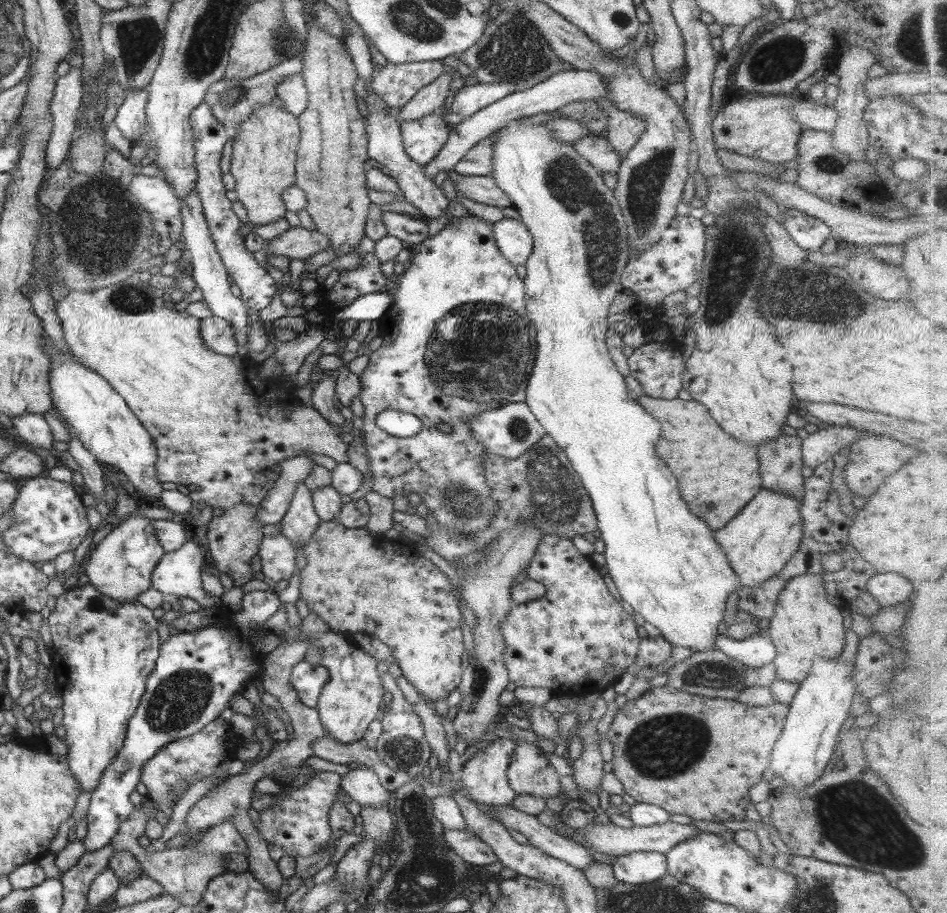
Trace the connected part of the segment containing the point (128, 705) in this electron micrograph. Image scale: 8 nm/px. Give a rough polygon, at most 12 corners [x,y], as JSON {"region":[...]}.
{"region":[[90,583],[52,603],[66,758],[94,792],[160,652],[158,619]]}

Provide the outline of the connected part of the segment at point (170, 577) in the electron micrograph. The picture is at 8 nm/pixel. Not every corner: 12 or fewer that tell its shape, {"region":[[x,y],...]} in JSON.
{"region":[[195,540],[164,553],[151,586],[170,599],[193,598],[221,606],[200,572],[204,550]]}

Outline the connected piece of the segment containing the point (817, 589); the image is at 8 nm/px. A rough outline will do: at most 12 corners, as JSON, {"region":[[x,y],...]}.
{"region":[[820,574],[794,576],[766,631],[775,680],[800,684],[846,633]]}

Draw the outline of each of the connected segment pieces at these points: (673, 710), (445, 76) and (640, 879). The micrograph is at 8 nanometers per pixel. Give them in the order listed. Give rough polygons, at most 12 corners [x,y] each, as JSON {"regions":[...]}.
{"regions":[[[652,687],[615,713],[636,802],[744,821],[789,710]],[[452,69],[422,87],[396,116],[438,113],[451,100]],[[633,852],[612,868],[620,883],[652,883],[668,874],[666,855]]]}

